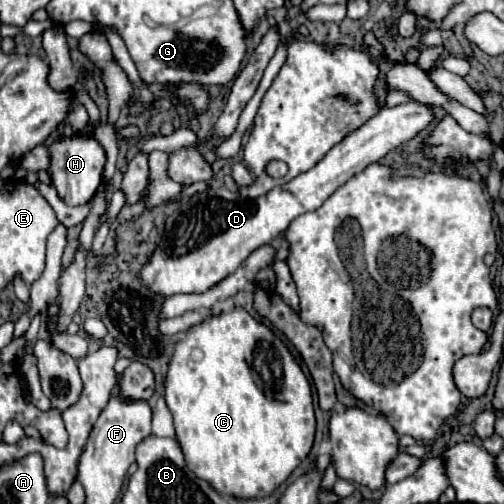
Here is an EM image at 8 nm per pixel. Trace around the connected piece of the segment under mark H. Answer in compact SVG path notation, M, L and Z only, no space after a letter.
M75 136L75 138L63 138L55 144L51 144L51 178L53 186L57 188L61 200L69 206L83 206L87 204L97 188L103 182L103 168L105 168L105 150L101 144L91 136Z

